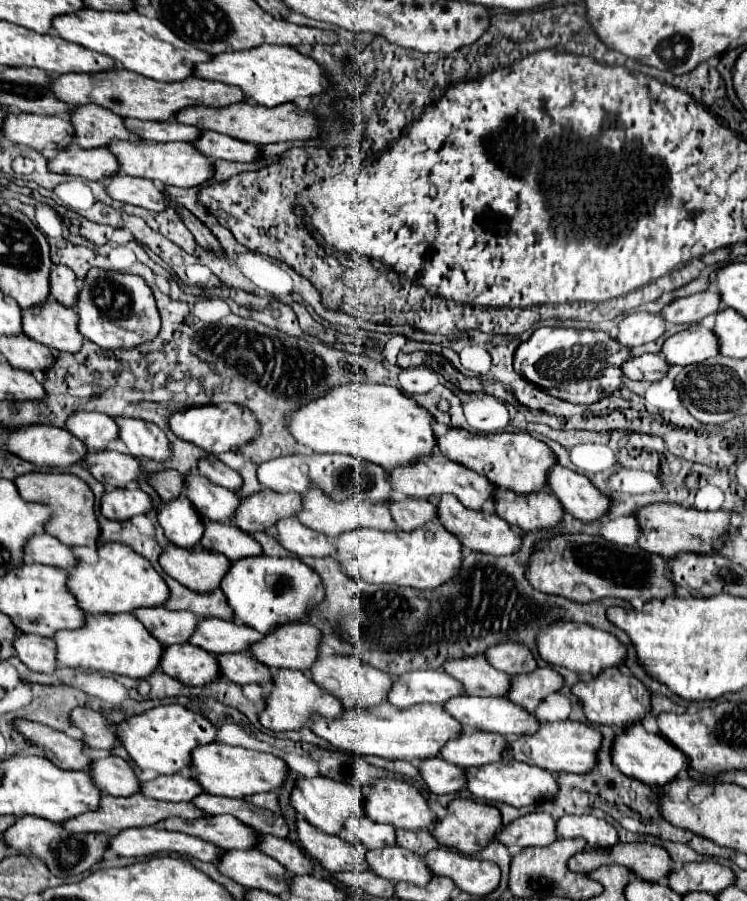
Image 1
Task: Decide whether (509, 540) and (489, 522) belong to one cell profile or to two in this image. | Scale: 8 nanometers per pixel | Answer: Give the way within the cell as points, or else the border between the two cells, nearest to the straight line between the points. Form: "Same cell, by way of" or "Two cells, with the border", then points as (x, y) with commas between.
Same cell, by way of (494, 535)

